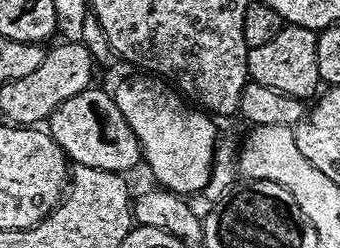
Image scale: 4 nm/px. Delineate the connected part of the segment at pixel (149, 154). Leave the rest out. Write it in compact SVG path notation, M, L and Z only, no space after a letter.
M149 73L133 74L137 75L119 80L111 94L115 105L119 105L119 113L127 117L139 141L144 166L149 166L150 173L166 191L182 197L193 197L196 191L204 192L213 172L213 155L219 142L214 120L170 89L166 80Z

